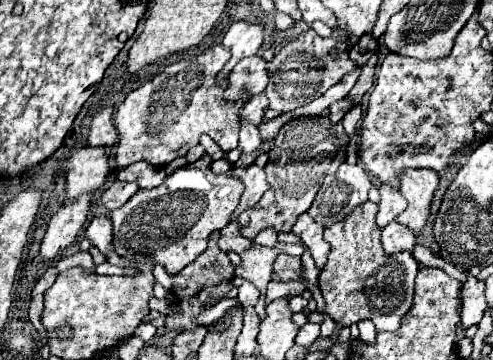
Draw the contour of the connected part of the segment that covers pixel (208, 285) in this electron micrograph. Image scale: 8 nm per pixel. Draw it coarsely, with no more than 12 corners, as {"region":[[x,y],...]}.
{"region":[[217,248],[207,250],[173,276],[181,314],[165,328],[199,328],[201,304],[231,290],[233,264]]}

